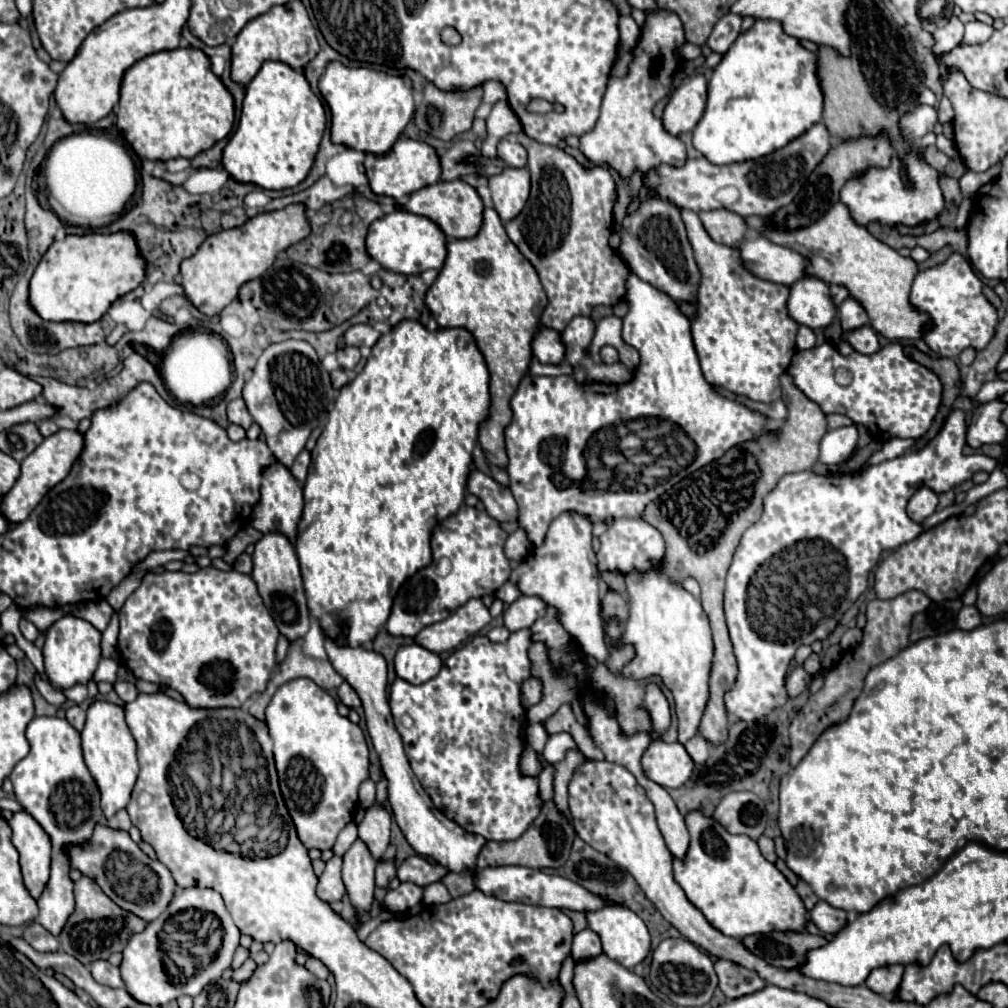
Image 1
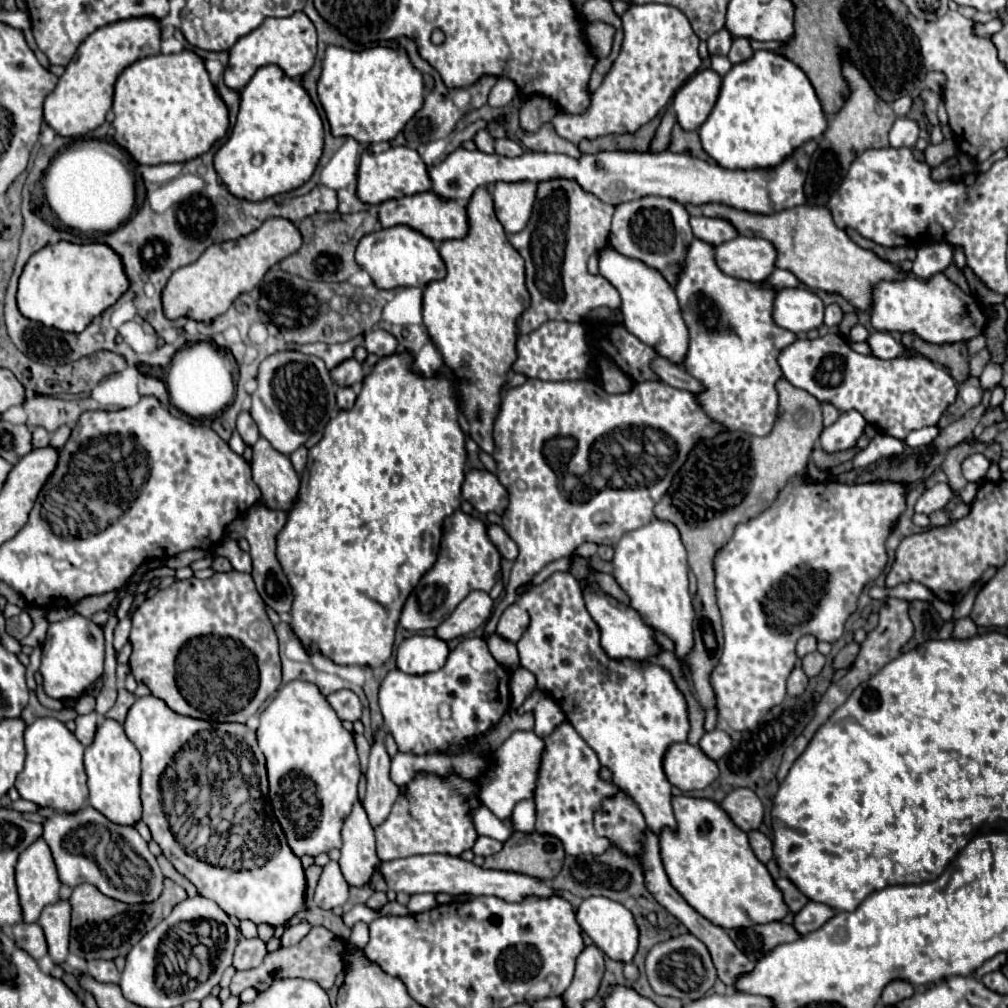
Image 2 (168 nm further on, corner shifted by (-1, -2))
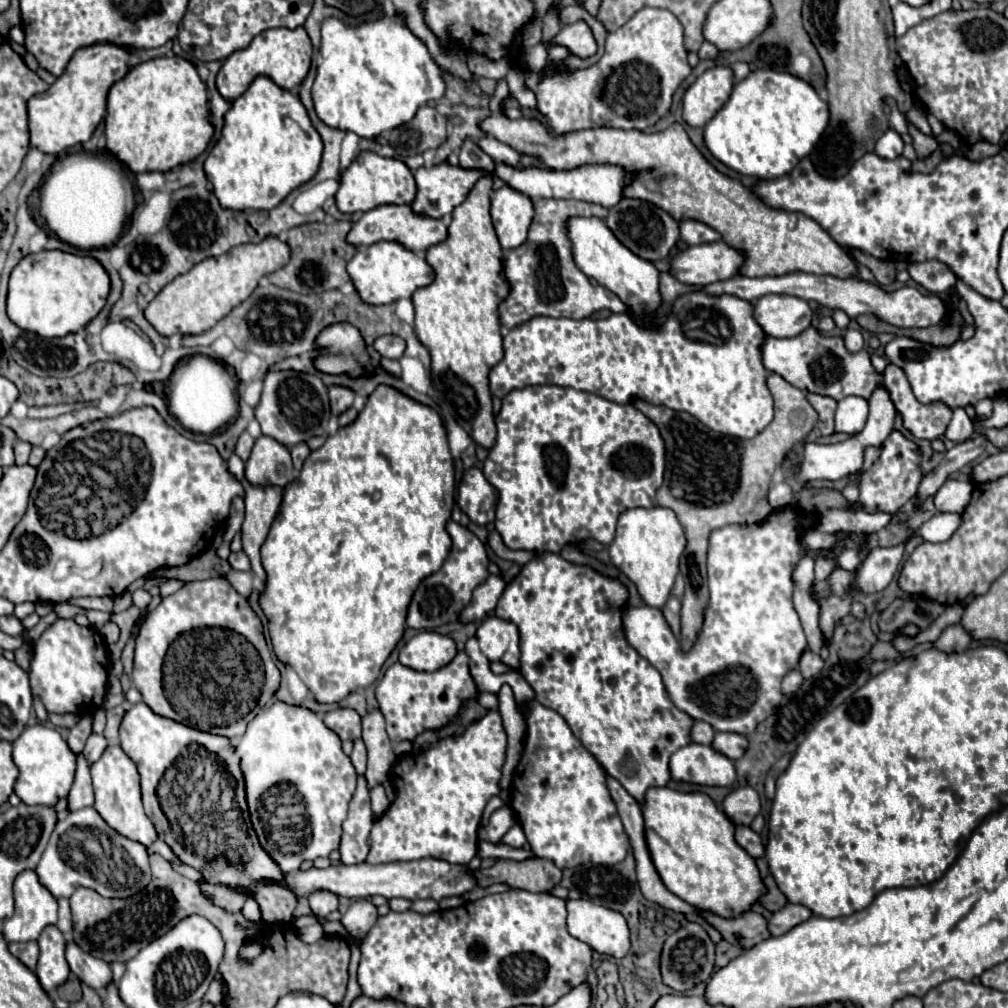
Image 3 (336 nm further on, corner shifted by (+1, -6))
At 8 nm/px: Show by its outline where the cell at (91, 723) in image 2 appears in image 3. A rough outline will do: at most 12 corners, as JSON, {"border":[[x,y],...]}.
{"border":[[90,733],[84,757],[94,763],[104,753],[108,741],[104,735]]}

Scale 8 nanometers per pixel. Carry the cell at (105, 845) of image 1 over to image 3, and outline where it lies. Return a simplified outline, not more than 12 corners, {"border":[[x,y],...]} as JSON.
{"border":[[92,807],[56,823],[36,873],[54,897],[124,899],[152,881],[144,845]]}

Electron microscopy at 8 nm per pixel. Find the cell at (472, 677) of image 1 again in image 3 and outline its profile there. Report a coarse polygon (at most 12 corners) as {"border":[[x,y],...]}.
{"border":[[466,651],[420,673],[394,663],[376,687],[392,741],[446,727],[478,697]]}

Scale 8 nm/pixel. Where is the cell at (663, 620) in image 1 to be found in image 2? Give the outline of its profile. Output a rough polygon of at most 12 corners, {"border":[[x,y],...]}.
{"border":[[652,519],[614,547],[614,577],[684,657],[694,607],[674,523]]}

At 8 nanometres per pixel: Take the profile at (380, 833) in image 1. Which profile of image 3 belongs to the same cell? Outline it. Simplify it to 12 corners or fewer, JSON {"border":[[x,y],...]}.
{"border":[[380,711],[362,717],[368,751],[364,777],[374,789],[396,761]]}

